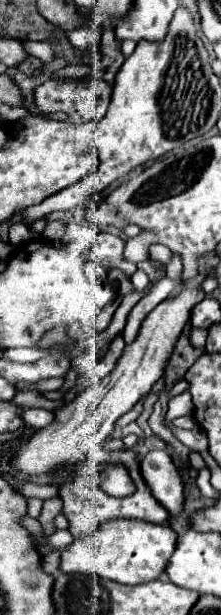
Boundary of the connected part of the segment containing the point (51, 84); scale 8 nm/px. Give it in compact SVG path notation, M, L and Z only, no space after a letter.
M47 80L35 90L35 104L43 114L65 112L71 122L83 124L89 120L101 120L105 116L111 90L113 84L105 80Z

